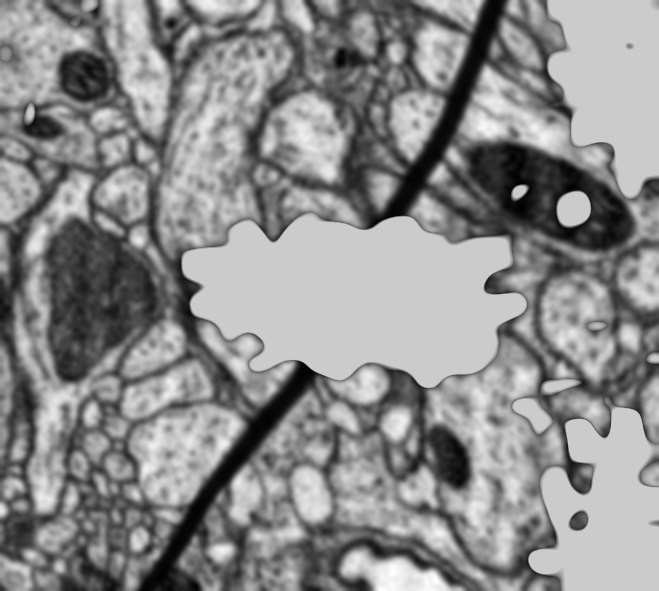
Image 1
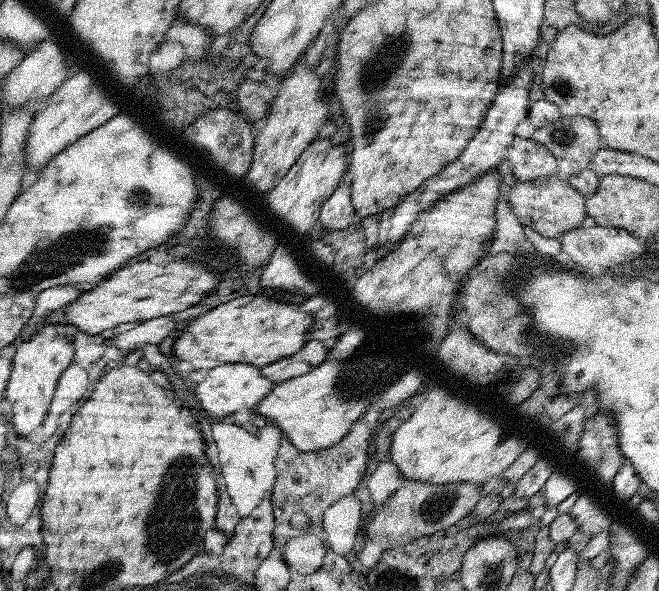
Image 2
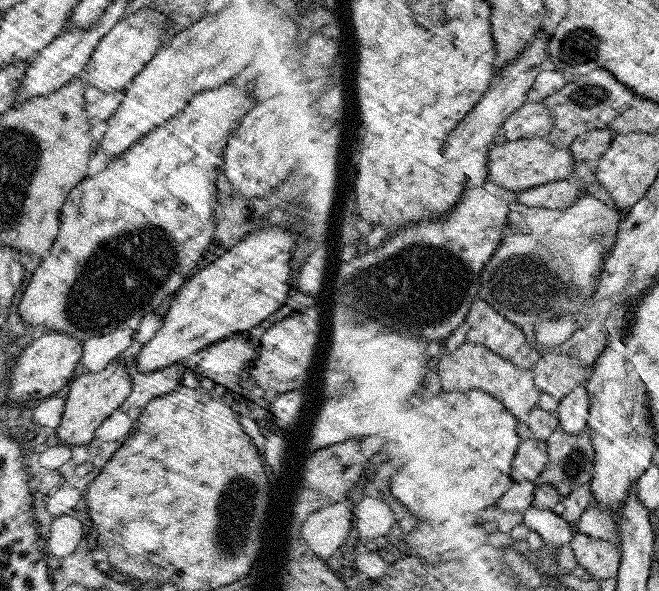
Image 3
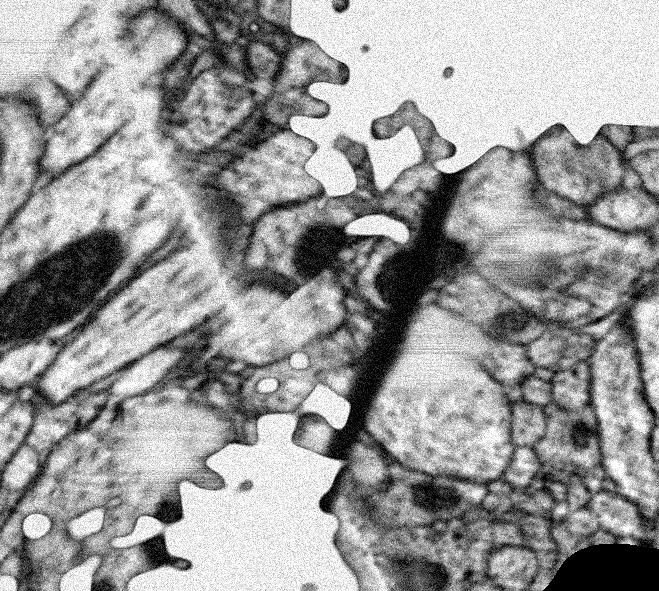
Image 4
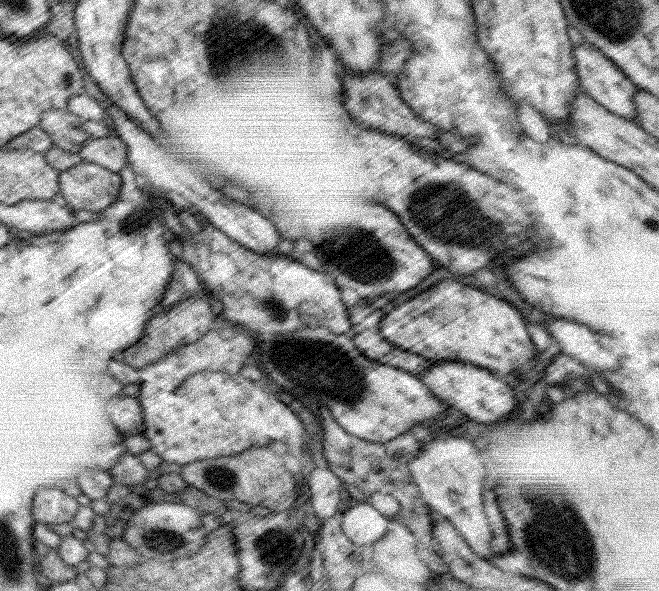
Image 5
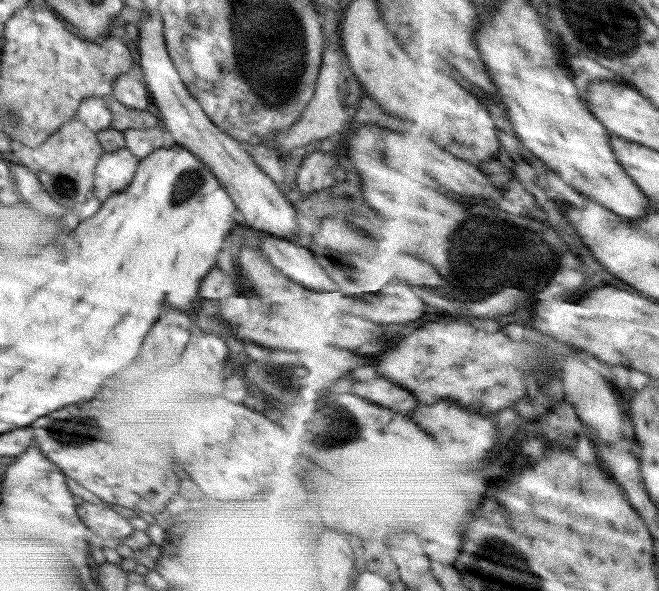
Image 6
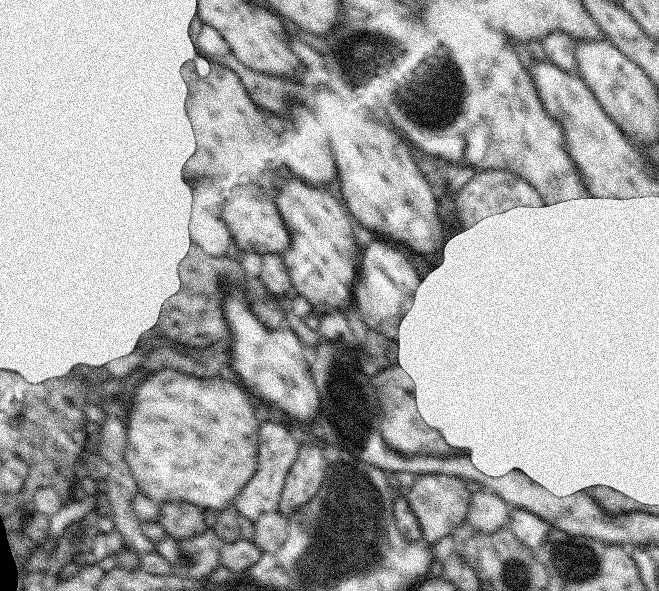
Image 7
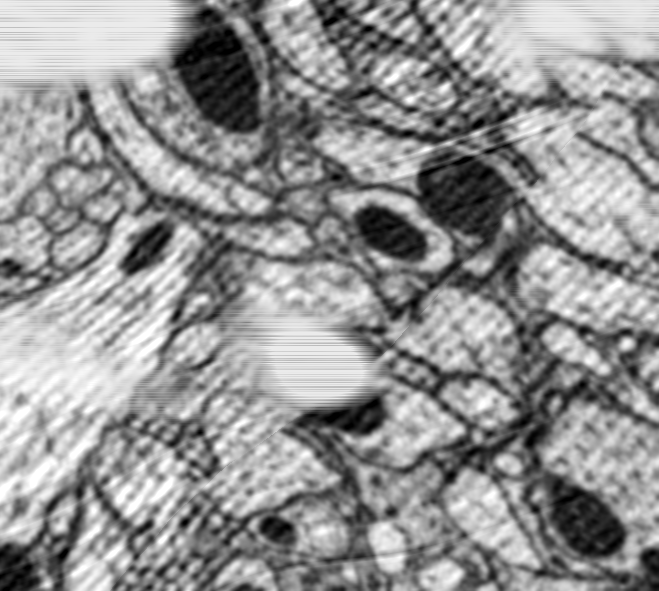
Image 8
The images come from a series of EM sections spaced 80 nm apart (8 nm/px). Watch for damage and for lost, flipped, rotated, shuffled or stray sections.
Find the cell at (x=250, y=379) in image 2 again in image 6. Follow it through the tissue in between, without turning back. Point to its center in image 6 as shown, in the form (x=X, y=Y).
(x=463, y=437)

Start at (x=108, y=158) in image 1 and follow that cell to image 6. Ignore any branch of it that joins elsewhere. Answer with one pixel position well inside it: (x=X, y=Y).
(x=140, y=143)

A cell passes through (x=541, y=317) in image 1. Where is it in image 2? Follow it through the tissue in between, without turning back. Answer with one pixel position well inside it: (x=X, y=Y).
(x=40, y=361)

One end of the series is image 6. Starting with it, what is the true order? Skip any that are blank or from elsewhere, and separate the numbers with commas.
6, 8, 5, 2, 4, 3, 7, 1

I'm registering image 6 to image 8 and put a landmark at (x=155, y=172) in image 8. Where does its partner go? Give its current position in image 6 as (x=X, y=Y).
(x=185, y=133)

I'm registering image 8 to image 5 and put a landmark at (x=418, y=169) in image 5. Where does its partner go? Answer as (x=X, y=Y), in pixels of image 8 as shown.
(x=418, y=150)

